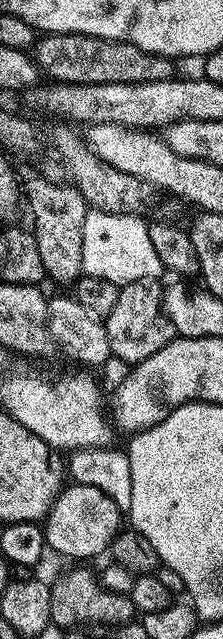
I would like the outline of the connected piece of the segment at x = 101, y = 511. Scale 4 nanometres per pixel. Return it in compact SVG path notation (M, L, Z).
M67 484L52 503L44 518L46 544L63 559L69 557L98 557L109 550L112 539L123 528L124 513L96 487Z

